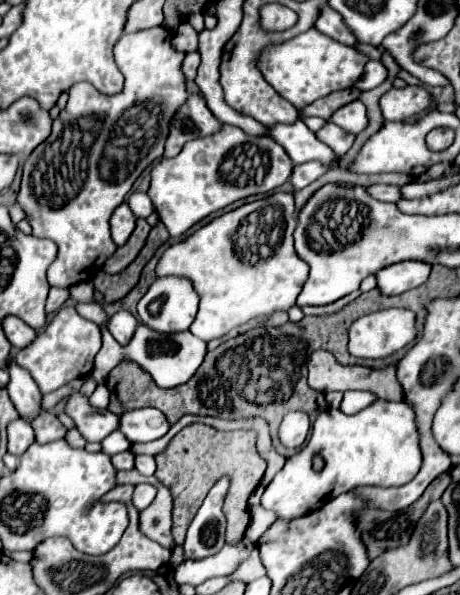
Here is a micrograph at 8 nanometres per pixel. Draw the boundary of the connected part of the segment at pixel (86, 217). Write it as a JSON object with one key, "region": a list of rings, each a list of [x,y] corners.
{"region":[[[163,26],[123,34],[115,44],[115,62],[125,76],[123,92],[105,96],[93,90],[91,84],[75,84],[69,90],[67,108],[61,110],[59,118],[53,122],[51,136],[33,150],[33,156],[29,156],[23,166],[17,202],[27,212],[33,236],[49,238],[59,246],[59,254],[47,272],[51,286],[67,288],[93,278],[93,274],[101,270],[103,262],[117,250],[109,234],[109,218],[113,210],[125,200],[125,194],[131,190],[137,176],[153,160],[163,156],[165,140],[169,136],[169,122],[189,96],[185,86],[187,80],[181,68],[185,52],[177,52],[173,48],[173,36],[175,32]]]}

